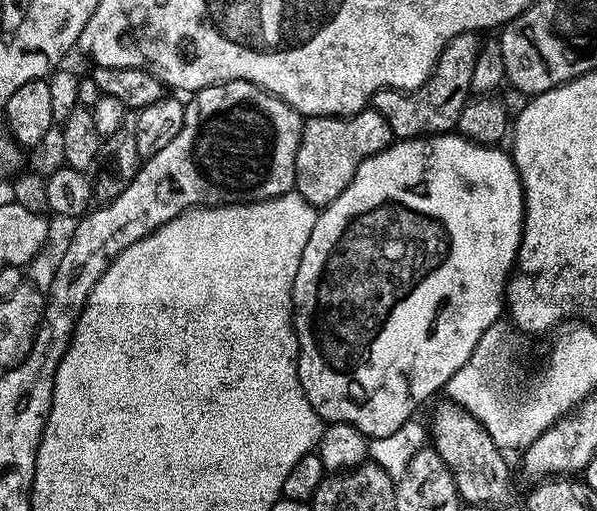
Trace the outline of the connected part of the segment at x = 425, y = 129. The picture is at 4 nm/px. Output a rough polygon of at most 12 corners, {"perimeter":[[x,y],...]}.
{"perimeter":[[477,33],[451,39],[418,89],[373,96],[394,138],[456,130],[479,52]]}

